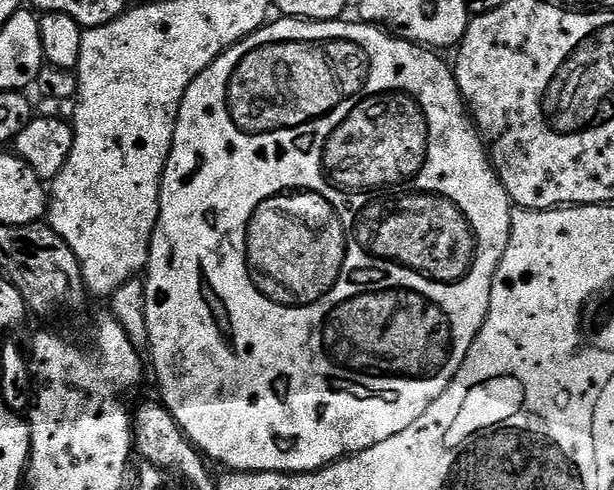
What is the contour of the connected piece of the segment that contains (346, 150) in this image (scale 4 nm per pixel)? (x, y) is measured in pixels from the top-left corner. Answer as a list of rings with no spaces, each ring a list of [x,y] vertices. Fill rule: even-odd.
[[[278,17],[278,20],[276,20],[276,21],[275,21],[275,23],[273,23],[273,21],[270,21],[270,22],[267,22],[267,23],[266,23],[266,24],[265,24],[265,25],[264,25],[264,26],[263,26],[263,27],[261,27],[261,29],[260,29],[260,30],[259,30],[259,31],[253,31],[253,33],[251,33],[251,35],[249,35],[249,37],[247,37],[247,38],[246,38],[246,39],[241,39],[241,40],[240,40],[240,42],[238,42],[238,43],[235,43],[235,44],[234,44],[234,46],[233,46],[233,47],[229,47],[229,48],[228,48],[228,49],[227,49],[227,51],[226,51],[226,52],[225,52],[225,53],[224,53],[224,54],[222,54],[222,55],[221,55],[221,57],[219,57],[219,58],[218,58],[218,59],[217,59],[217,60],[216,60],[216,61],[215,61],[215,62],[214,62],[214,63],[210,63],[210,64],[209,64],[209,65],[208,65],[208,69],[204,69],[204,70],[203,70],[203,71],[201,71],[201,73],[199,73],[199,75],[198,75],[198,76],[197,76],[197,77],[196,77],[196,78],[194,78],[194,79],[193,79],[193,81],[192,81],[192,82],[191,82],[191,83],[190,83],[190,84],[189,84],[189,85],[188,85],[188,89],[187,89],[187,90],[186,90],[186,92],[185,92],[185,93],[184,93],[184,97],[183,97],[183,98],[182,98],[182,104],[181,104],[181,105],[180,105],[180,109],[179,109],[179,110],[178,110],[178,120],[177,120],[177,121],[176,121],[176,125],[175,125],[175,126],[174,126],[174,140],[173,140],[173,141],[172,141],[172,149],[171,149],[171,150],[170,150],[170,156],[169,156],[169,157],[168,157],[168,161],[167,161],[167,162],[166,162],[166,168],[165,168],[165,169],[164,169],[164,173],[163,173],[163,174],[162,174],[162,188],[161,188],[161,189],[160,189],[160,197],[159,197],[159,198],[158,198],[158,224],[157,224],[157,225],[156,225],[156,229],[155,229],[155,230],[154,230],[154,236],[153,236],[153,237],[152,237],[152,241],[151,241],[151,242],[150,242],[150,256],[149,256],[149,257],[148,257],[148,261],[147,261],[147,262],[146,262],[146,269],[145,269],[145,272],[144,272],[144,282],[145,282],[145,284],[146,284],[146,324],[147,324],[147,325],[148,325],[148,352],[149,352],[149,351],[150,351],[150,359],[151,359],[151,361],[152,361],[152,362],[154,362],[154,375],[155,375],[155,377],[156,377],[156,378],[158,378],[158,387],[159,387],[159,389],[160,389],[160,390],[162,390],[162,396],[160,396],[160,399],[161,399],[161,402],[162,402],[162,403],[163,403],[163,404],[164,404],[164,406],[166,406],[166,408],[167,408],[167,409],[169,409],[169,410],[170,410],[170,412],[171,412],[171,413],[172,413],[172,417],[173,417],[173,418],[174,418],[174,419],[175,419],[175,420],[176,420],[176,421],[177,421],[177,423],[179,423],[179,425],[181,425],[181,427],[182,427],[182,432],[184,432],[184,434],[185,434],[185,435],[187,435],[187,437],[189,437],[189,439],[190,439],[190,441],[191,441],[191,443],[193,443],[193,444],[194,444],[194,446],[195,446],[195,447],[197,447],[197,448],[198,448],[198,450],[199,450],[199,451],[201,451],[201,452],[202,452],[202,454],[203,454],[203,456],[205,456],[205,458],[206,458],[206,459],[207,459],[207,460],[210,460],[210,461],[213,461],[213,459],[215,459],[215,461],[216,461],[216,462],[218,462],[218,463],[223,463],[223,465],[224,465],[224,466],[226,466],[226,469],[229,469],[229,470],[230,470],[230,471],[231,471],[231,472],[235,472],[235,471],[284,471],[284,472],[287,472],[287,473],[301,473],[301,472],[304,472],[304,471],[318,471],[318,470],[320,470],[320,468],[322,468],[322,467],[326,467],[326,466],[328,466],[328,464],[329,464],[329,463],[337,463],[337,462],[338,462],[338,460],[340,460],[340,459],[344,459],[344,458],[346,458],[346,456],[347,456],[347,455],[354,455],[354,454],[355,454],[355,453],[356,453],[356,452],[357,452],[357,451],[363,451],[363,450],[364,450],[364,449],[368,449],[368,448],[369,448],[369,447],[371,447],[371,446],[372,446],[372,445],[380,445],[380,441],[388,441],[388,437],[396,437],[396,436],[397,436],[397,435],[399,435],[399,434],[400,434],[400,433],[404,433],[404,429],[408,429],[408,425],[412,425],[412,421],[416,421],[416,420],[417,420],[417,419],[419,419],[419,418],[420,418],[420,417],[421,417],[421,416],[422,416],[422,414],[423,414],[423,413],[424,413],[424,412],[426,412],[426,410],[427,410],[427,409],[428,409],[428,405],[432,405],[432,404],[433,404],[433,403],[434,403],[434,402],[435,402],[435,401],[436,401],[436,397],[440,397],[440,393],[444,393],[444,389],[448,389],[448,385],[449,385],[449,384],[450,384],[450,383],[451,383],[451,381],[453,381],[453,380],[454,380],[454,375],[455,375],[455,373],[456,373],[456,372],[458,372],[458,370],[459,370],[459,369],[460,369],[460,365],[461,365],[461,364],[462,364],[462,362],[463,362],[463,361],[464,361],[464,357],[465,357],[465,356],[466,356],[466,354],[467,354],[467,353],[468,353],[468,349],[469,349],[469,348],[470,348],[470,346],[471,346],[471,345],[472,345],[472,341],[473,341],[473,340],[474,340],[474,338],[475,338],[475,337],[476,337],[476,336],[477,336],[477,335],[478,335],[478,334],[479,334],[479,333],[480,333],[480,329],[481,329],[481,328],[482,328],[482,326],[483,326],[483,325],[484,325],[484,321],[485,321],[485,320],[486,320],[486,314],[487,314],[487,313],[488,313],[488,309],[489,309],[489,308],[490,308],[490,294],[491,294],[491,293],[492,293],[492,281],[493,281],[493,280],[494,280],[494,274],[495,274],[495,273],[496,273],[496,269],[497,269],[497,268],[498,268],[498,266],[499,266],[499,265],[500,265],[500,261],[501,261],[501,260],[502,260],[502,258],[503,258],[503,257],[504,257],[504,249],[505,249],[505,248],[506,248],[506,246],[507,246],[507,245],[508,245],[508,241],[509,241],[509,240],[510,240],[510,213],[511,213],[511,210],[512,210],[512,204],[511,204],[511,201],[510,201],[510,194],[509,194],[509,193],[507,193],[507,192],[506,192],[506,190],[505,190],[505,189],[504,189],[504,185],[503,185],[503,184],[502,184],[502,182],[500,182],[500,181],[499,181],[499,179],[498,179],[498,175],[497,175],[497,174],[496,174],[496,172],[495,172],[495,171],[494,171],[494,164],[493,164],[493,163],[491,163],[491,161],[490,161],[490,156],[489,156],[489,154],[488,154],[488,152],[487,152],[487,150],[486,150],[486,144],[485,144],[485,143],[483,143],[483,142],[482,142],[482,136],[481,136],[481,135],[479,135],[479,134],[478,134],[478,129],[477,129],[477,127],[475,127],[475,125],[474,125],[474,120],[473,120],[473,118],[472,118],[472,116],[471,116],[471,114],[470,114],[470,112],[469,112],[469,110],[468,110],[468,108],[467,108],[467,106],[466,106],[466,101],[465,101],[465,99],[463,99],[463,97],[462,97],[462,94],[461,94],[461,93],[460,93],[460,89],[459,89],[459,88],[458,88],[458,82],[457,82],[457,81],[456,81],[456,77],[455,77],[455,76],[454,76],[454,72],[453,72],[453,70],[452,70],[452,67],[451,67],[451,64],[450,64],[450,63],[449,63],[449,62],[447,62],[447,60],[446,60],[446,63],[445,63],[445,61],[444,61],[444,60],[442,60],[442,59],[441,59],[441,57],[440,57],[440,56],[438,56],[438,55],[441,55],[441,54],[438,54],[438,53],[435,53],[435,52],[434,52],[434,51],[433,51],[433,50],[430,50],[430,49],[427,49],[427,48],[426,48],[426,47],[425,47],[425,46],[422,46],[422,45],[419,45],[419,44],[417,44],[417,43],[409,43],[409,41],[407,41],[407,40],[406,40],[406,39],[400,39],[400,38],[398,38],[398,36],[397,36],[397,35],[395,35],[395,34],[393,34],[393,33],[387,33],[387,32],[386,32],[386,31],[385,31],[385,30],[383,30],[383,28],[382,28],[382,27],[381,27],[381,26],[378,26],[378,25],[371,25],[371,24],[369,24],[369,23],[363,23],[363,22],[361,22],[361,21],[353,21],[353,22],[354,22],[354,23],[346,23],[346,22],[347,22],[347,21],[311,21],[311,20],[309,20],[309,19],[295,19],[295,18],[293,18],[293,17]]]

